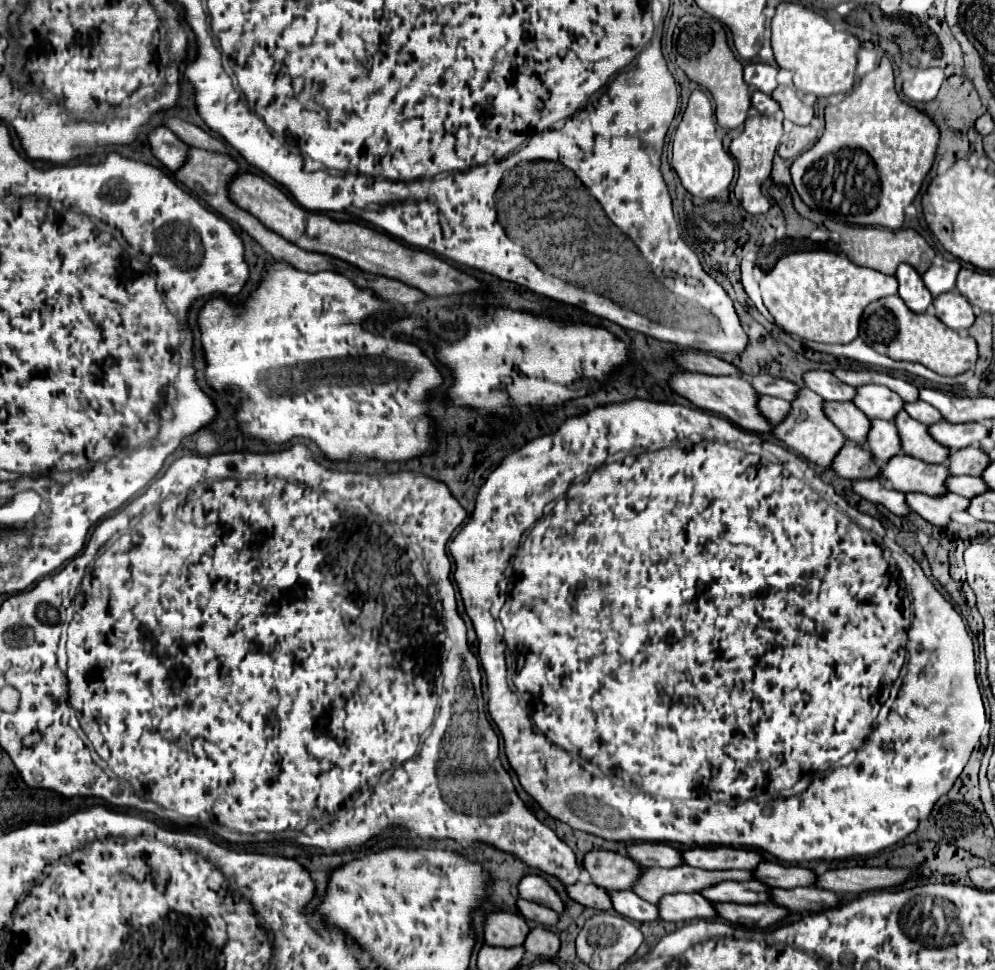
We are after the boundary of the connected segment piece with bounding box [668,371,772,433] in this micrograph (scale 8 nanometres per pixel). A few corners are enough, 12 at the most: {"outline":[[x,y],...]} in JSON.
{"outline":[[682,371],[670,389],[698,409],[770,433],[746,377]]}

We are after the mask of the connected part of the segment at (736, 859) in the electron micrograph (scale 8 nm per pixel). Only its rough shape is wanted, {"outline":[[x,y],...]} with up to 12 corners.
{"outline":[[738,847],[684,849],[680,857],[700,869],[748,869],[762,859]]}

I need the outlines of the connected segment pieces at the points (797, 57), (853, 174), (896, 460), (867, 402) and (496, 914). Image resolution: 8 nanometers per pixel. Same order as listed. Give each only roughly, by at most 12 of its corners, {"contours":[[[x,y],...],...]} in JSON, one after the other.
{"contours":[[[800,3],[770,23],[774,59],[802,93],[854,85],[854,35]],[[888,57],[790,167],[840,223],[900,229],[938,127]],[[894,455],[884,477],[902,493],[944,495],[948,467]],[[860,385],[852,403],[868,419],[892,421],[902,399],[884,385]],[[506,911],[486,913],[484,941],[522,945],[530,927]]]}

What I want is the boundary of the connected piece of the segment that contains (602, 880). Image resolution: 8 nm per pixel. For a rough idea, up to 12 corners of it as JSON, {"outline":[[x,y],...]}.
{"outline":[[588,851],[582,865],[606,891],[632,889],[640,865],[614,851]]}

